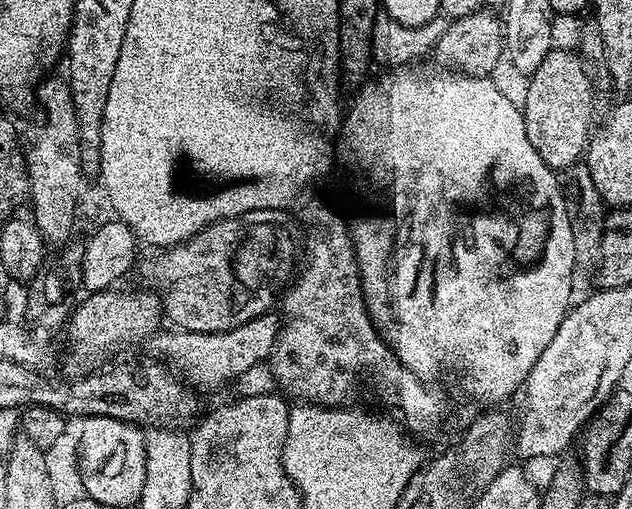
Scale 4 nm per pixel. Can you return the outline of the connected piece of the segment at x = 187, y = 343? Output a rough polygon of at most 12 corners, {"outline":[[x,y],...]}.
{"outline":[[279,317],[225,333],[148,338],[148,356],[194,390],[262,364]]}

